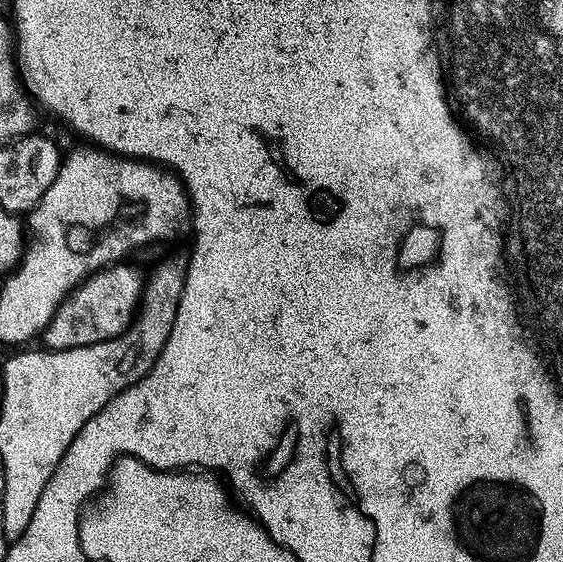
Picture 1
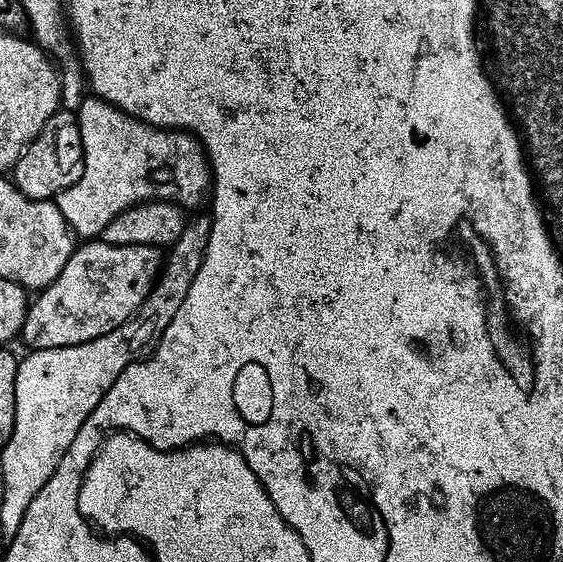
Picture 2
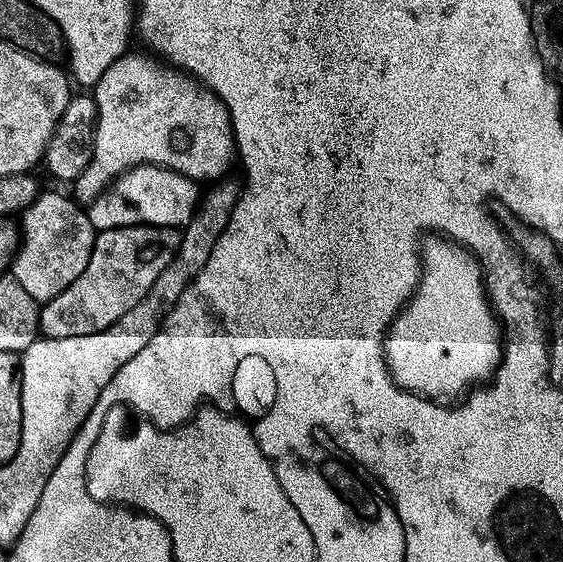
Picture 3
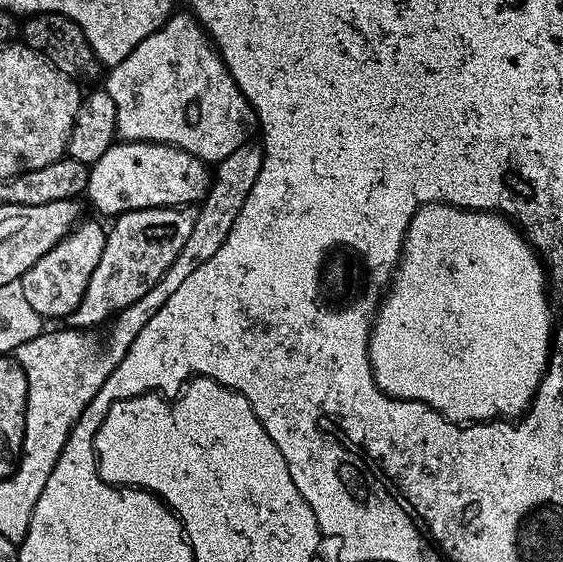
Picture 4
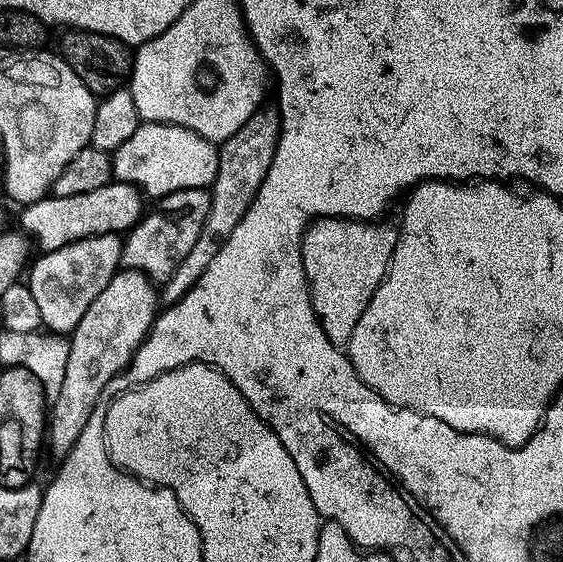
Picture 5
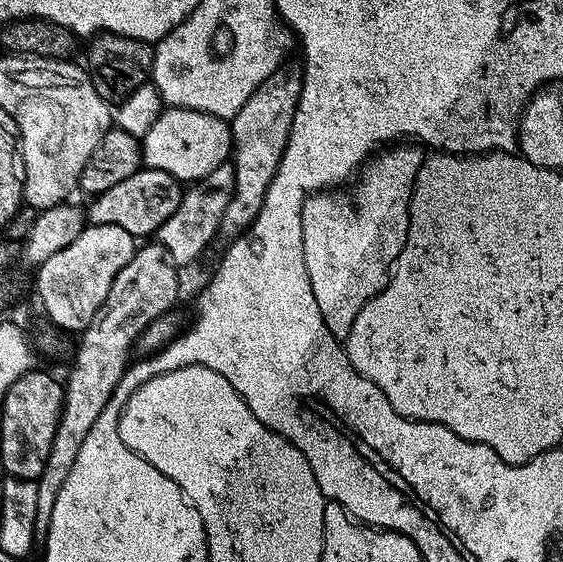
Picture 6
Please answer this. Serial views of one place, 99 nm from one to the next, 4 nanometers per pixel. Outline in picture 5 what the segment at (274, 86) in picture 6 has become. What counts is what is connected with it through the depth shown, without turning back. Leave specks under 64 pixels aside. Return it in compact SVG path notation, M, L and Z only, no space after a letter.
M262 106L228 140L219 145L220 161L218 162L218 174L210 185L212 193L212 205L210 214L206 218L206 226L202 226L202 234L198 234L198 242L190 249L190 254L178 266L178 270L172 277L162 284L162 300L165 305L173 304L183 298L202 278L206 266L210 266L211 260L216 257L218 250L234 234L234 226L242 222L250 202L258 194L258 186L266 178L266 170L270 170L270 162L274 162L274 150L278 146L280 137L280 113L275 107Z

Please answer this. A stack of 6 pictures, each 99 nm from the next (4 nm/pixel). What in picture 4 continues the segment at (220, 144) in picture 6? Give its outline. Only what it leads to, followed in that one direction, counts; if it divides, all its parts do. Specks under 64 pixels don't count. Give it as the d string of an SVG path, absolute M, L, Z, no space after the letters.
M149 140L113 142L88 169L86 197L101 212L99 215L107 218L143 208L196 206L208 192L212 177L205 161L181 148Z

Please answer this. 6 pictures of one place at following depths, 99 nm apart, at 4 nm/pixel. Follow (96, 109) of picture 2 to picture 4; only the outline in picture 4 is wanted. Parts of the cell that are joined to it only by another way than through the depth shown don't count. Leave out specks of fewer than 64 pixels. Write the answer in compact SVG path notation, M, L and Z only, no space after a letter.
M173 14L154 34L150 34L122 62L107 73L106 91L114 98L116 135L121 141L149 140L186 150L205 162L219 162L249 139L248 123L254 120L252 106L228 72L228 67L216 51L207 31L191 14Z

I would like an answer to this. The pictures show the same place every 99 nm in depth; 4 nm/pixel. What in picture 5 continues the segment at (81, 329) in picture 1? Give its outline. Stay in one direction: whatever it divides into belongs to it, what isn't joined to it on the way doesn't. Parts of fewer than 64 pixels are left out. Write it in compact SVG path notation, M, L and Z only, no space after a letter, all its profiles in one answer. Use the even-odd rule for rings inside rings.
M191 188L178 190L159 201L160 208L147 213L140 221L129 228L123 237L121 265L133 272L142 272L153 282L163 282L172 277L178 266L190 254L206 218L210 214L212 193L208 188ZM152 212L152 213L151 213Z

